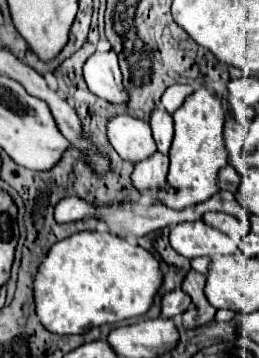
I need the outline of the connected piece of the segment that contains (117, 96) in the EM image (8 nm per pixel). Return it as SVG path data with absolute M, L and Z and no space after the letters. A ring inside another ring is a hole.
M113 51L107 53L93 53L83 69L85 81L97 97L113 103L113 105L127 105L129 93L125 93L121 69L117 63L117 55Z

